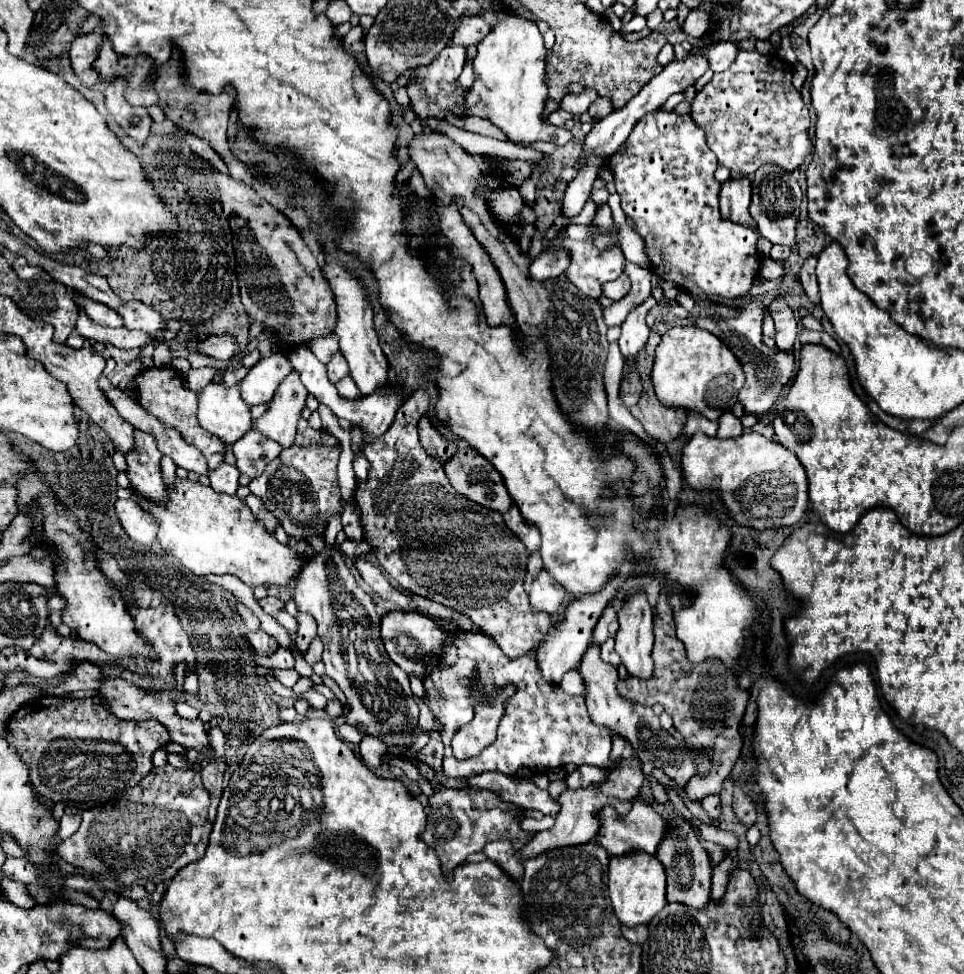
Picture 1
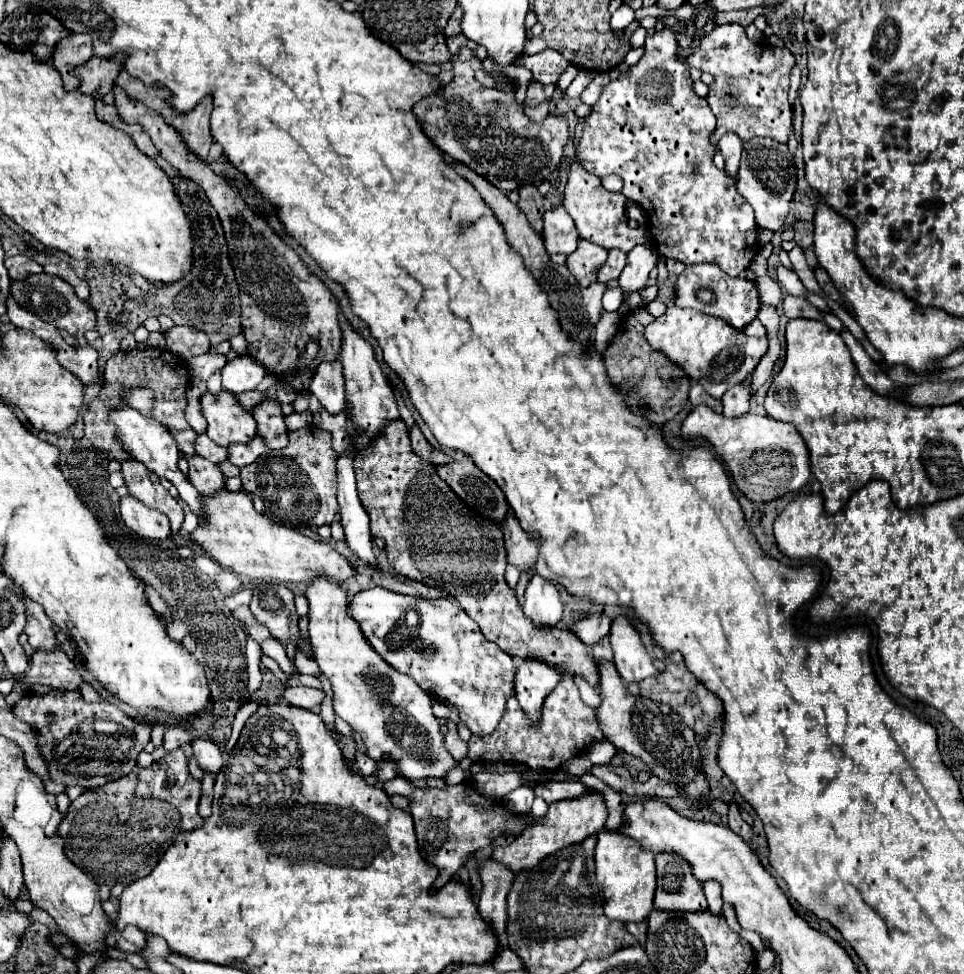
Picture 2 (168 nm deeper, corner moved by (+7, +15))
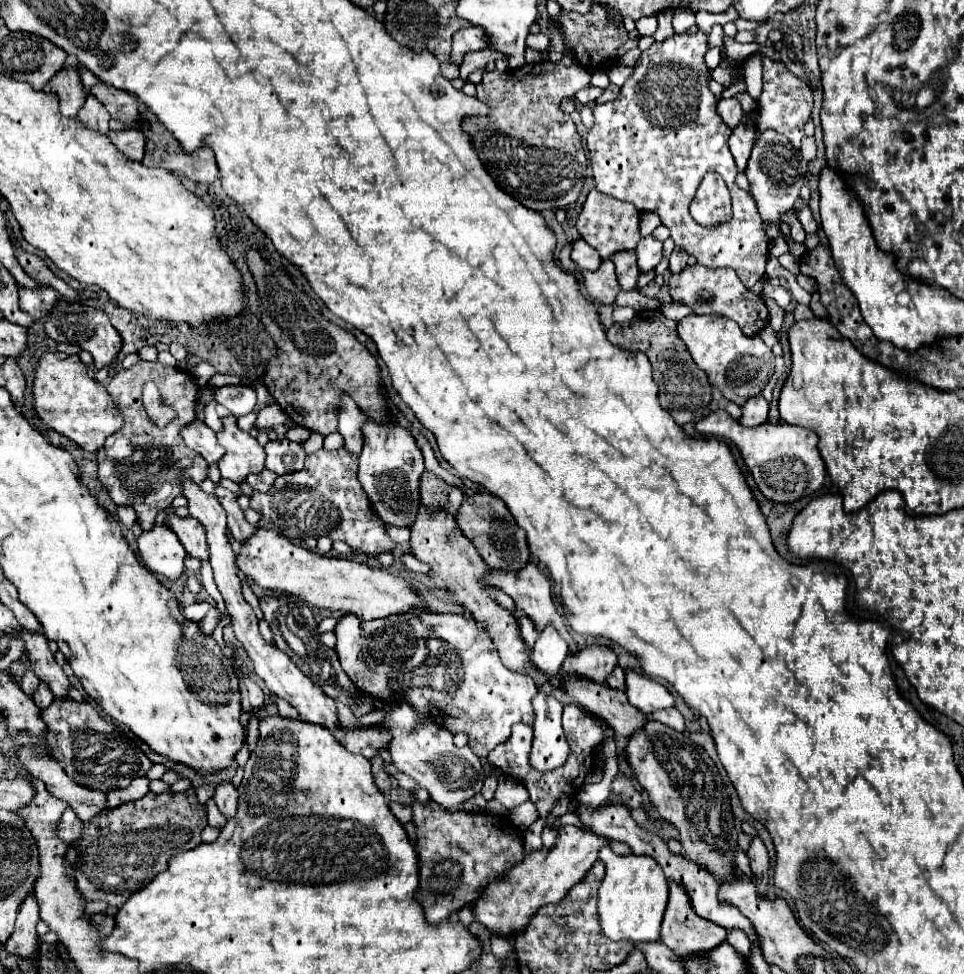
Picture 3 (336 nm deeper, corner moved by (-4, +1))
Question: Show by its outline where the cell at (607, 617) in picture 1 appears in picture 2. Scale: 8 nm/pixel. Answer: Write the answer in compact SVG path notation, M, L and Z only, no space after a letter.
M599 614L599 616L587 616L575 624L569 626L569 630L573 634L577 634L577 638L587 644L587 646L593 646L597 644L601 638L605 638L611 630L611 620L605 616L605 614Z

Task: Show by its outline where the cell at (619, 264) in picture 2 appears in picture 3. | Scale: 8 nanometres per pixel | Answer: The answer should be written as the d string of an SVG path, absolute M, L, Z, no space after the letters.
M634 252L626 254L614 254L612 262L616 264L616 274L618 274L618 282L622 290L632 290L636 286L638 280L638 268L636 268L636 258Z

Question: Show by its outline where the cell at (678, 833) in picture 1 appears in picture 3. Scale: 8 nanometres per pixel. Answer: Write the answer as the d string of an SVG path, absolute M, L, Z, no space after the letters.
M672 882L670 884L670 900L668 900L668 908L664 912L664 922L662 922L662 942L666 942L666 946L678 954L678 956L686 956L686 954L698 954L698 952L706 952L712 950L714 946L718 946L718 942L726 940L726 928L708 922L704 918L700 918L690 902L690 896L686 894L686 890L678 884Z

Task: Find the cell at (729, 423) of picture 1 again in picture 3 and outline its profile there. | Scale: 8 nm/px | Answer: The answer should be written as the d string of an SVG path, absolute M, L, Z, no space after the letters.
M752 396L742 406L742 426L760 426L768 420L768 402L762 396Z

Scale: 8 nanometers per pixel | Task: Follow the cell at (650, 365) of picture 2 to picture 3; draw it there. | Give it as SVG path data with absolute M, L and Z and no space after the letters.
M642 310L636 312L628 324L614 324L606 336L610 342L622 342L622 348L630 352L644 352L648 356L652 364L652 376L660 388L660 404L680 426L686 422L698 422L708 414L708 404L712 398L708 378L702 370L698 370L698 366L694 366L690 354L686 354L686 346L678 342L674 320L668 320L660 310Z

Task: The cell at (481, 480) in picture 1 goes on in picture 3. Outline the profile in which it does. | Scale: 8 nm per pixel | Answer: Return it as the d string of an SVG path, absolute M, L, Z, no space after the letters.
M486 490L472 494L472 498L464 500L462 506L458 508L456 522L458 522L460 530L470 538L470 542L476 546L480 556L488 562L490 568L494 568L494 570L518 570L530 560L526 534L516 524L514 516L510 514L506 504L498 496L494 496Z

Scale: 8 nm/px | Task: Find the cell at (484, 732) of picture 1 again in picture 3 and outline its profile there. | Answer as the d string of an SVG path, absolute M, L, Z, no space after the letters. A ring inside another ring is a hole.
M410 610L406 614L394 614L390 618L380 620L362 620L354 614L346 614L338 620L336 628L336 652L342 662L342 668L346 674L368 694L380 696L380 698L402 698L410 702L418 712L432 716L438 720L440 726L446 726L452 734L466 732L470 736L468 744L478 756L486 756L490 750L494 750L498 744L506 742L510 736L510 728L516 722L532 724L534 712L530 710L530 698L538 692L536 682L532 676L516 674L508 670L494 650L494 644L490 642L490 636L478 622L472 618L464 618L460 614L432 614L426 610ZM404 640L404 642L398 642ZM430 644L440 644L434 652ZM444 664L444 690L434 690L430 686L416 686L414 678L416 672L424 666L436 666Z

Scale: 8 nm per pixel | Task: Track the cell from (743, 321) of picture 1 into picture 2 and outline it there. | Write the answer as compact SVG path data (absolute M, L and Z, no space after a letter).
M693 264L693 266L687 266L683 274L677 276L675 306L695 308L703 314L719 316L733 328L743 330L745 324L749 324L757 316L757 310L761 304L759 304L759 292L753 280L731 278L717 264Z

